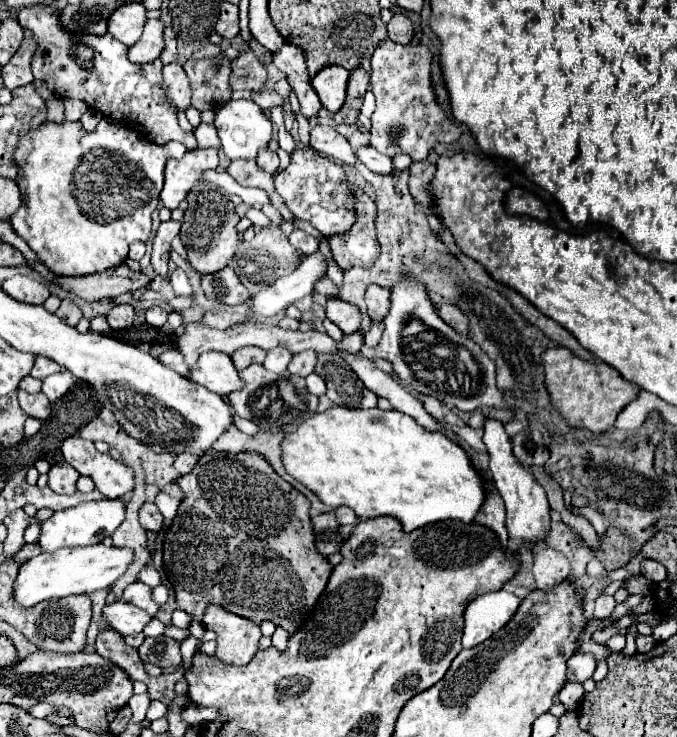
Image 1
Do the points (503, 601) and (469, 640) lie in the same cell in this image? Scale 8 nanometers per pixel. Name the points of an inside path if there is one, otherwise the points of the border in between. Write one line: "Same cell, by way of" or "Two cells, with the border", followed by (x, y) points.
Same cell, by way of (470, 638)

